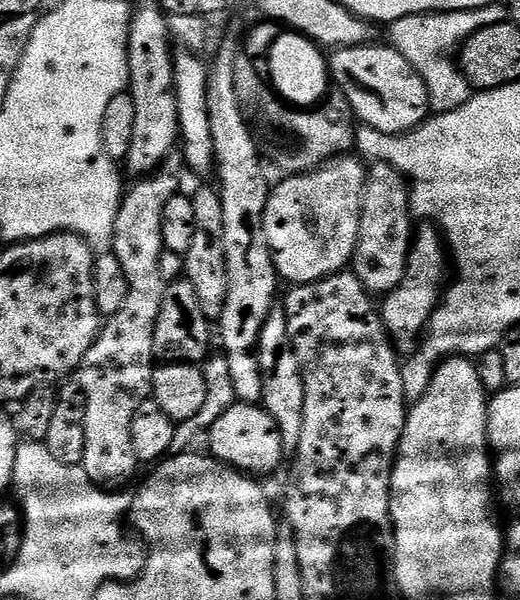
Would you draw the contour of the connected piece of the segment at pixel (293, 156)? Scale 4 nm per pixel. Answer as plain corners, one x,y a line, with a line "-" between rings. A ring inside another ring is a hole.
244,55
235,59
235,95
239,95
239,107
245,112
250,126
281,133
282,145
274,147
273,161
282,169
282,174
307,173
354,152
359,122
353,116
351,103
347,103
347,95
343,95
341,89
330,88
312,107
294,107
282,101
263,77
261,82
253,65
256,64

